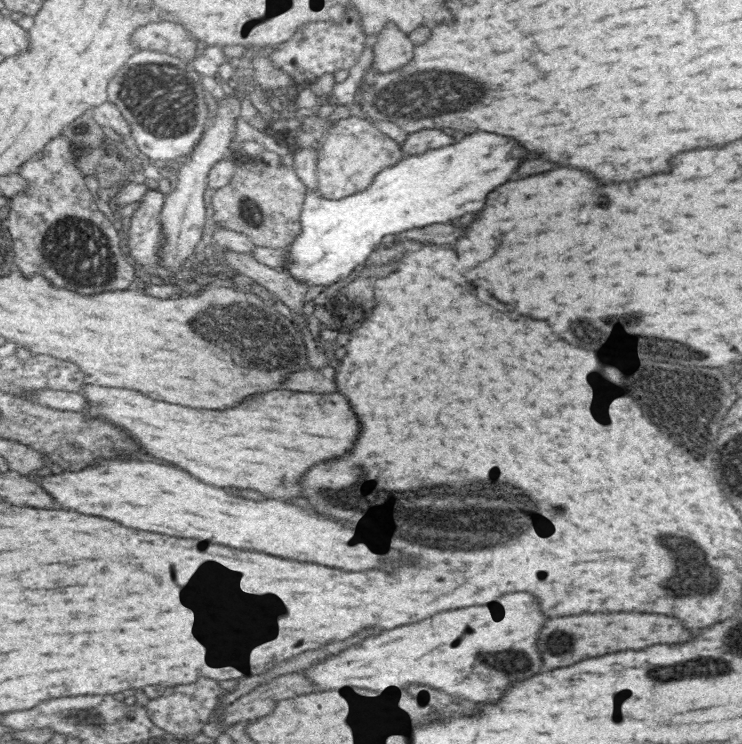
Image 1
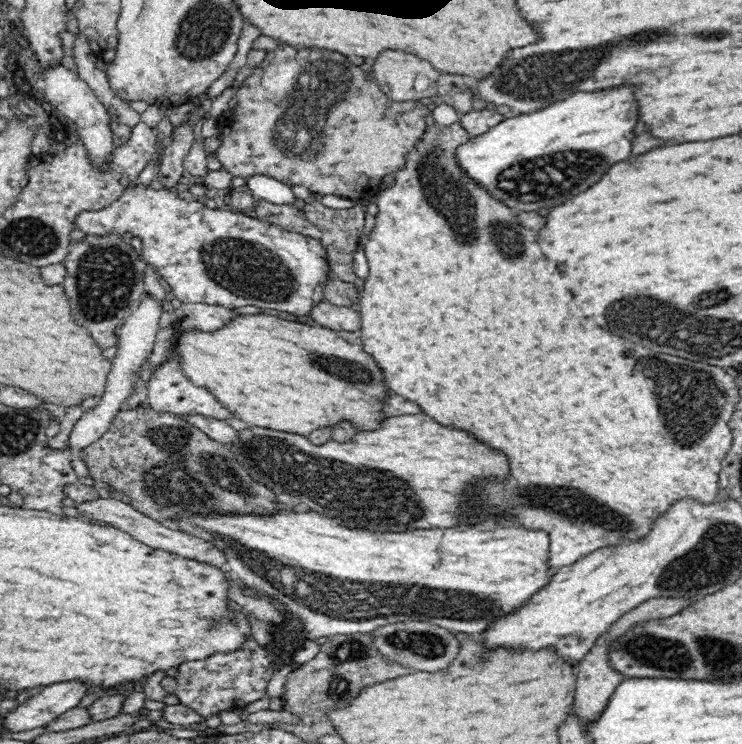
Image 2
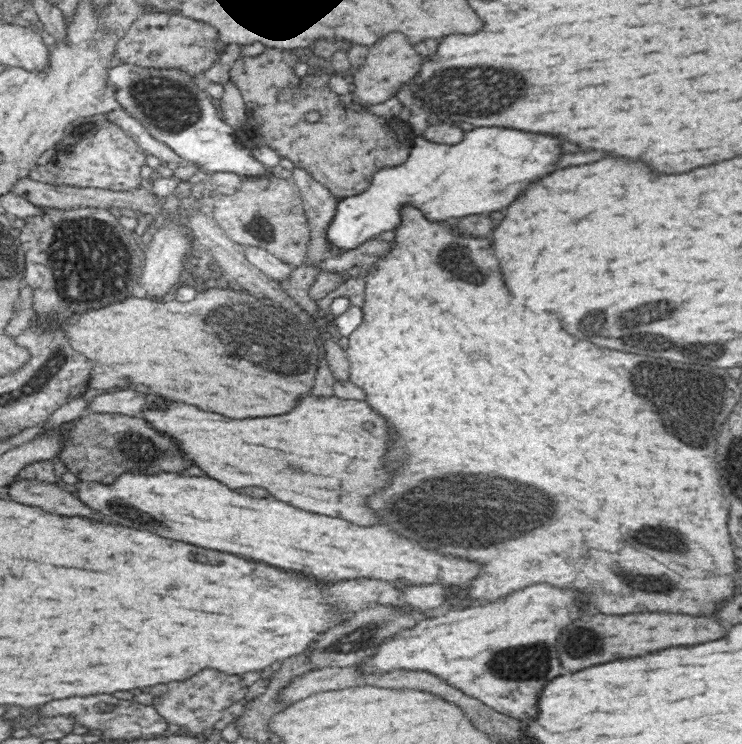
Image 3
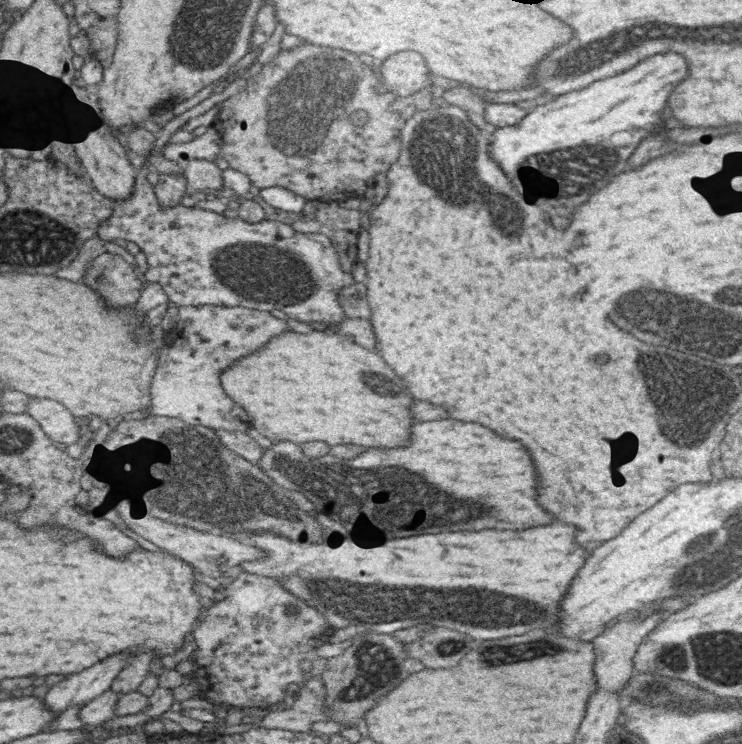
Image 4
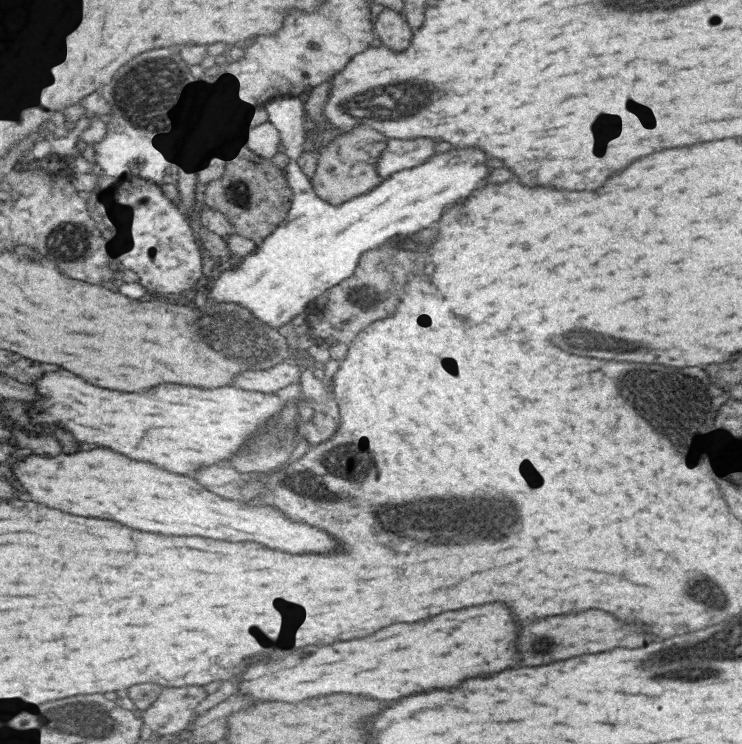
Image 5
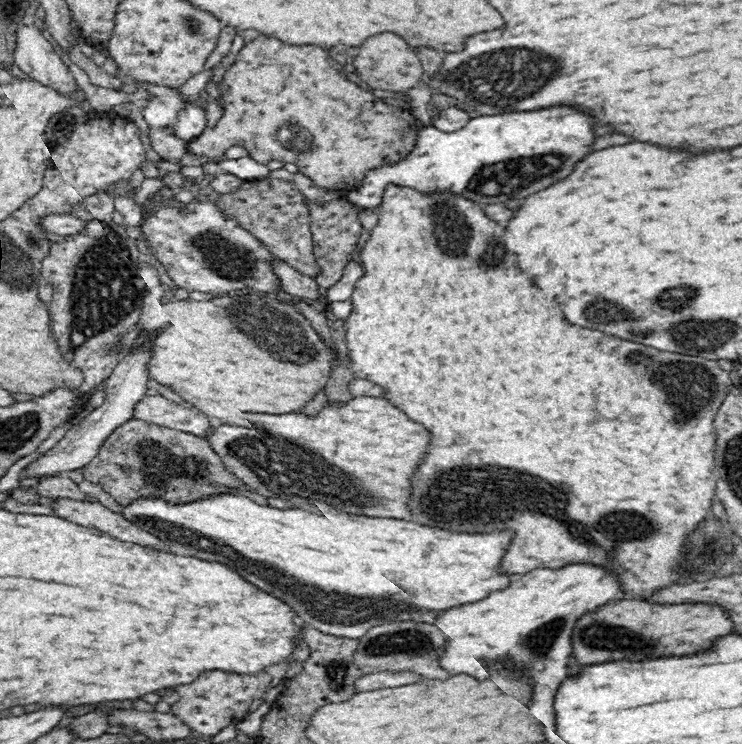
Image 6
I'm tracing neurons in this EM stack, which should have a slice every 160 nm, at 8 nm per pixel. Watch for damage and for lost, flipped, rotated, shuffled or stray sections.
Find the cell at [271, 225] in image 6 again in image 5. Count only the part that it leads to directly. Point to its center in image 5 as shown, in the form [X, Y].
[254, 194]

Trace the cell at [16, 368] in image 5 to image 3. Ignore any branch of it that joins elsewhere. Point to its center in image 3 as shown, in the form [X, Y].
[0, 407]

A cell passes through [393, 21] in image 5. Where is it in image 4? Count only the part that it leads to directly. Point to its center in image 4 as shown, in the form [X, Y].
[406, 73]

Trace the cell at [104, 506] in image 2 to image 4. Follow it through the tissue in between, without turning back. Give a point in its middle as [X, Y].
[214, 555]

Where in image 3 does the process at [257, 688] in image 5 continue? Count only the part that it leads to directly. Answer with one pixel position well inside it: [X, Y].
[503, 653]

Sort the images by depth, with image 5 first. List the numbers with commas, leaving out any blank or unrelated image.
5, 1, 3, 6, 2, 4

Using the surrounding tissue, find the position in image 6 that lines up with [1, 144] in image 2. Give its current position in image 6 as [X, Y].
[9, 153]

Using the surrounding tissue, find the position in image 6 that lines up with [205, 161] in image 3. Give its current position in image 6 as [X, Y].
[197, 152]

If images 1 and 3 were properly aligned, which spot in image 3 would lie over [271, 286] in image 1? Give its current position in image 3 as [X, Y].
[271, 286]

